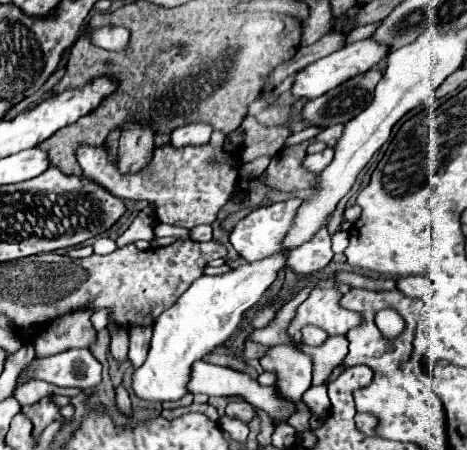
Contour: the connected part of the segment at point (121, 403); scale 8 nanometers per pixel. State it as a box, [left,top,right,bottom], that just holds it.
[116,386,132,416]

